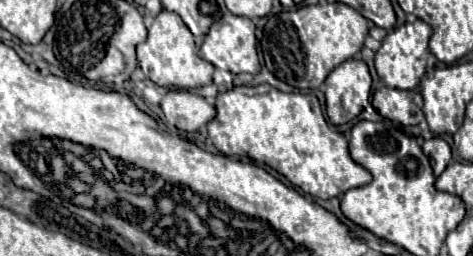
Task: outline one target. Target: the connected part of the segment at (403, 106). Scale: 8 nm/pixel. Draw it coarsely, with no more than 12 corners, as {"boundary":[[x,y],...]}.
{"boundary":[[379,87],[373,107],[401,125],[423,121],[417,89]]}

